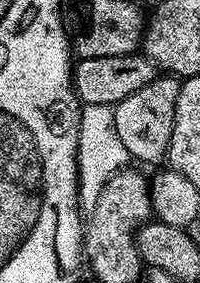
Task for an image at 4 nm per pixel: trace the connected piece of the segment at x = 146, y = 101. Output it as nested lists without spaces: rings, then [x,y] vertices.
[[[157,76],[146,88],[138,88],[138,92],[126,96],[126,100],[117,102],[110,121],[118,130],[118,140],[126,144],[126,155],[129,159],[137,158],[140,162],[161,162],[165,161],[170,144],[170,136],[174,132],[174,104],[178,104],[178,92],[180,91],[181,79],[175,76]]]

